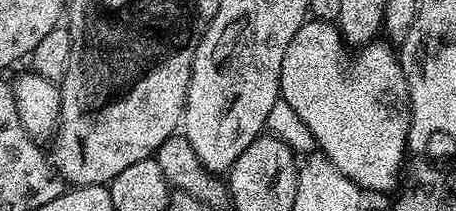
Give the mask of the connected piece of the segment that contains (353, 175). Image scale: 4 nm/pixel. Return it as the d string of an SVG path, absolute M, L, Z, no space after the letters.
M308 19L297 31L297 35L293 35L281 59L281 100L289 103L289 107L293 107L297 115L301 115L301 123L309 127L322 156L330 159L353 184L368 194L390 194L400 184L399 173L401 177L401 170L409 157L407 136L411 126L411 100L407 71L404 62L399 62L398 55L390 47L392 48L386 40L376 39L370 45L362 46L356 52L359 54L350 61L343 57L345 42L335 25Z

